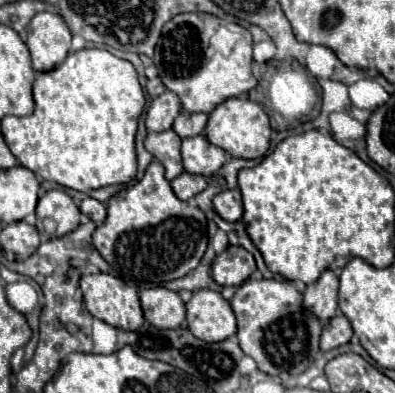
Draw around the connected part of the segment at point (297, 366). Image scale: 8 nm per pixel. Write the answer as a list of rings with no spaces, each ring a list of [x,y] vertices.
[[[246,279],[230,299],[238,319],[240,349],[250,355],[266,375],[300,375],[310,365],[310,353],[318,351],[320,321],[302,307],[302,295],[288,281]]]

